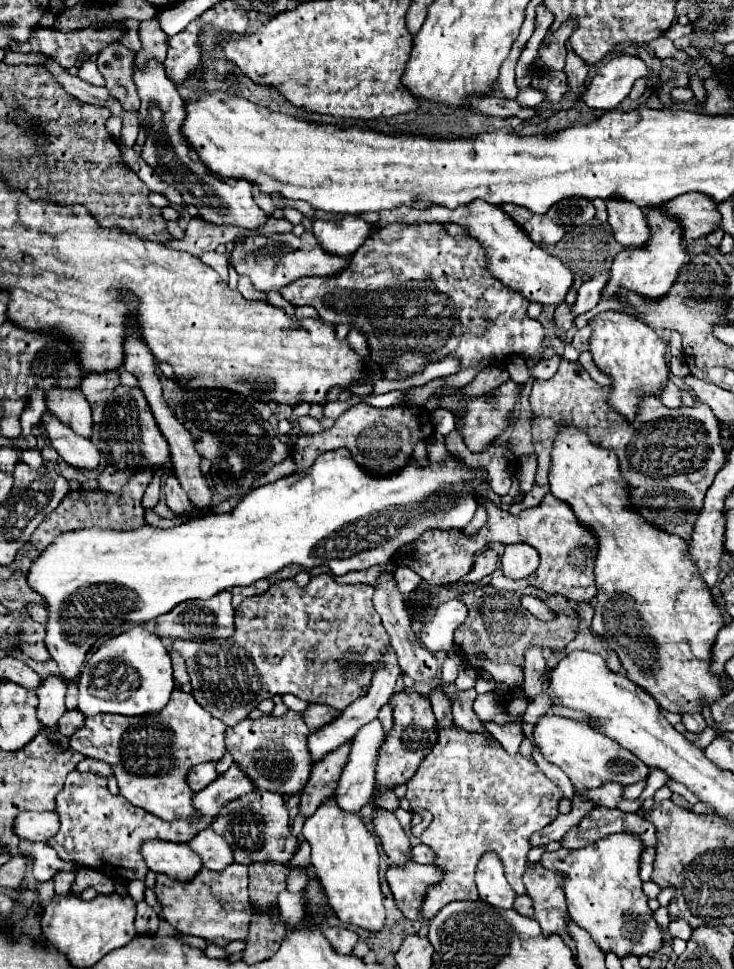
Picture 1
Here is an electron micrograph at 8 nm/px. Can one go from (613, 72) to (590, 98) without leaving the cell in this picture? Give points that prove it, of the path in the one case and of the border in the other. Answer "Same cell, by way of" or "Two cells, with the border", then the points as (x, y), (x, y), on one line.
Same cell, by way of (595, 89)

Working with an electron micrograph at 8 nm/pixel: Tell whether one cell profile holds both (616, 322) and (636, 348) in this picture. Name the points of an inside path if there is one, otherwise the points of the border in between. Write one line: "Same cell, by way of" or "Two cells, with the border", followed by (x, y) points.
Same cell, by way of (628, 335)

